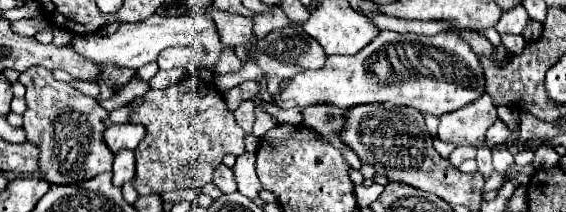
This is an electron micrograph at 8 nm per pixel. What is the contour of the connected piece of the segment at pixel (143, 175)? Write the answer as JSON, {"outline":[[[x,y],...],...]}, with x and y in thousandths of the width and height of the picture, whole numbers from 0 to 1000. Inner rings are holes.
{"outline":[[[329,340],[322,377],[290,425],[261,425],[254,453],[254,491],[233,519],[226,575],[251,585],[258,604],[251,679],[237,708],[240,821],[233,840],[233,868],[247,925],[307,906],[318,887],[357,887],[360,868],[375,858],[375,811],[385,792],[399,726],[431,726],[431,623],[428,604],[420,604],[410,528],[399,509],[392,434],[378,387],[364,387],[336,340]]]}

